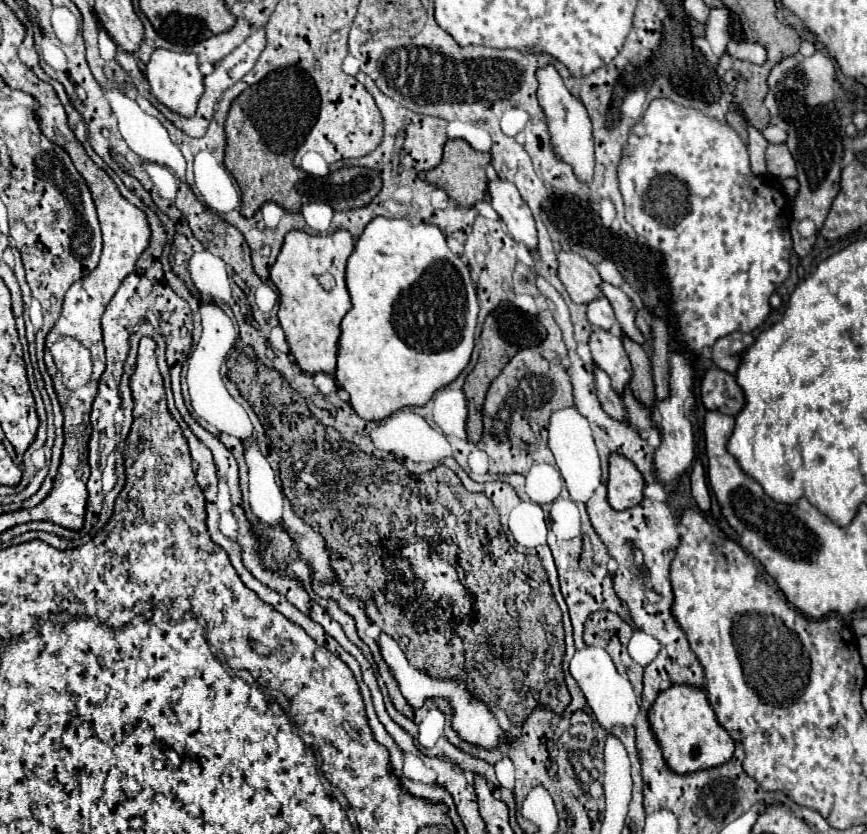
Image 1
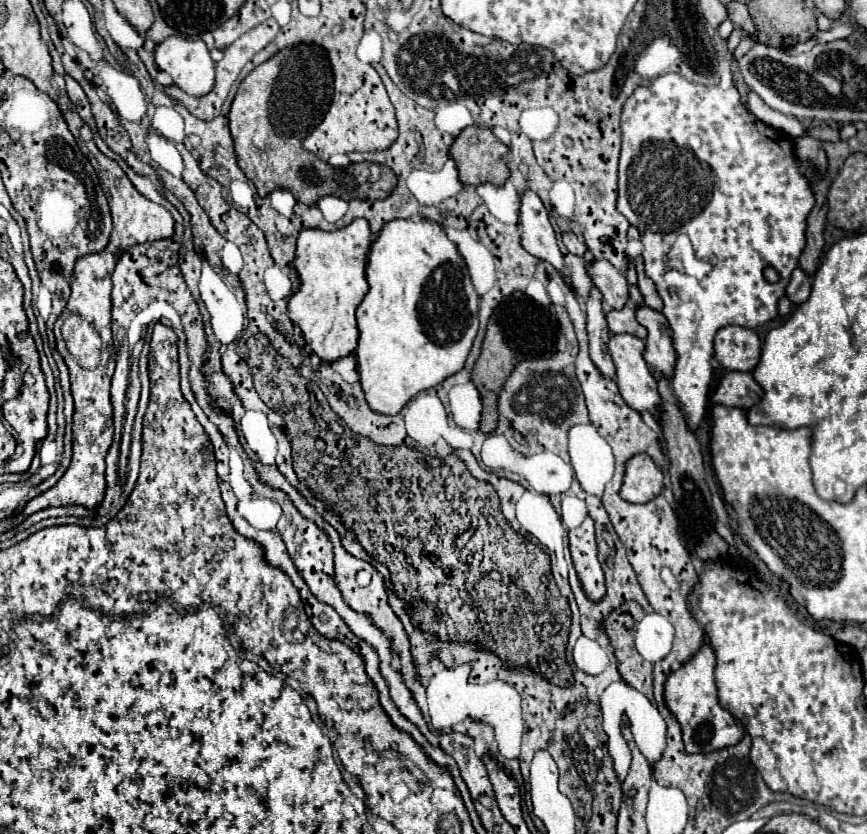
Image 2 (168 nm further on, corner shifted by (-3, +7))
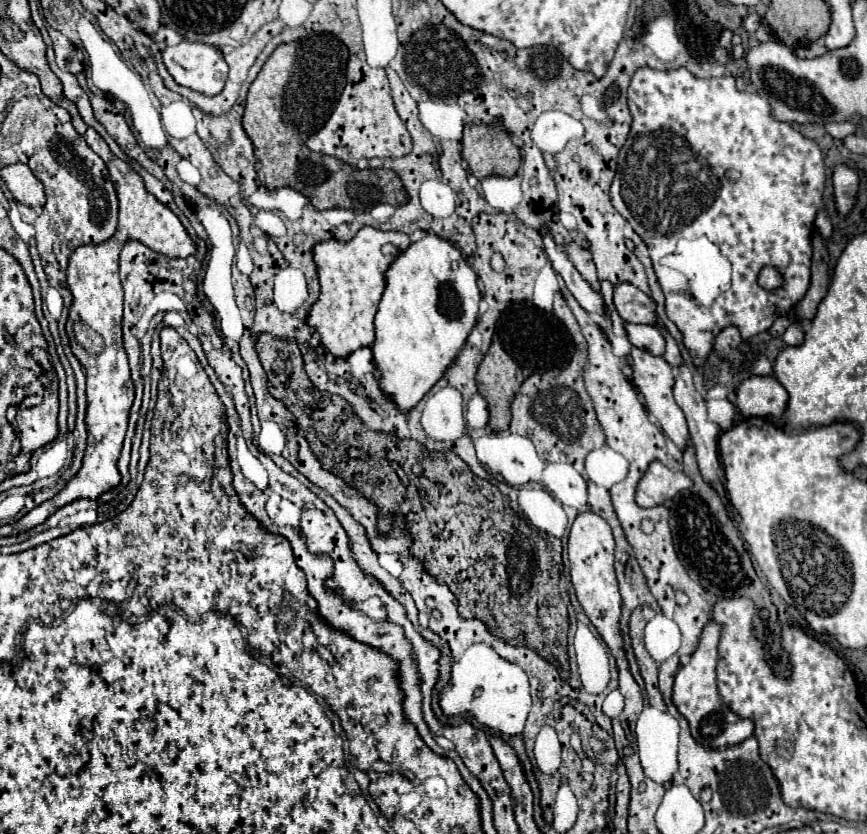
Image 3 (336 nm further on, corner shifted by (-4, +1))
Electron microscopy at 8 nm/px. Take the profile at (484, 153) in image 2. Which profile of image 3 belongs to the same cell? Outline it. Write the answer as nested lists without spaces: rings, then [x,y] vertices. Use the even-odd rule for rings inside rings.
[[[466,125],[462,139],[462,157],[468,161],[476,179],[488,175],[512,177],[522,165],[520,147],[516,147],[508,131],[496,125]]]

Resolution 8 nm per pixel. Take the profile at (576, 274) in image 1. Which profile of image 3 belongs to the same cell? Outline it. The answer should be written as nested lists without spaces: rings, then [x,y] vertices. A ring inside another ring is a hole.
[[[628,283],[614,289],[614,307],[626,323],[656,325],[656,303],[652,297]]]

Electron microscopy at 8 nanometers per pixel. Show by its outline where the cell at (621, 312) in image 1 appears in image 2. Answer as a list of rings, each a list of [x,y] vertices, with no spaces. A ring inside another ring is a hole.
[[[639,305],[635,307],[635,319],[639,325],[647,329],[647,337],[643,339],[645,345],[643,359],[649,363],[651,369],[671,379],[671,369],[675,365],[675,351],[671,345],[671,333],[667,329],[665,317],[647,305]]]

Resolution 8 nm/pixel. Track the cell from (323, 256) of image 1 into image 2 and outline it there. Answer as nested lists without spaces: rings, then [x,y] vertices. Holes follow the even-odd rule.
[[[355,219],[351,225],[331,233],[303,229],[297,237],[295,259],[289,267],[297,271],[299,289],[289,297],[287,313],[293,325],[301,329],[313,353],[325,363],[333,363],[355,351],[359,337],[355,329],[355,309],[369,289],[365,281],[367,249],[371,247],[369,237],[369,225],[363,219]]]

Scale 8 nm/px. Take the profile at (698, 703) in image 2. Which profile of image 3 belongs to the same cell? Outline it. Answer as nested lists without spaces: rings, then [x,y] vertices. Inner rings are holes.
[[[710,621],[710,625],[704,627],[700,635],[700,645],[692,653],[692,659],[688,665],[682,665],[674,679],[674,705],[678,711],[688,719],[692,737],[700,745],[708,747],[730,747],[738,745],[744,739],[748,739],[754,733],[754,723],[750,719],[738,717],[728,705],[724,705],[718,687],[716,687],[716,663],[718,663],[718,641],[722,635],[722,625],[716,621]]]

